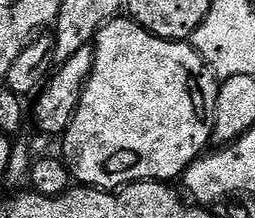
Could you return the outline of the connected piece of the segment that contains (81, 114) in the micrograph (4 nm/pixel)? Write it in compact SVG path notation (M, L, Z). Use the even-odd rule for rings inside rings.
M128 17L109 20L97 32L92 48L93 68L85 82L75 117L63 136L63 158L70 176L78 184L98 189L120 189L128 183L146 181L180 180L213 139L217 76L188 42L152 35Z

